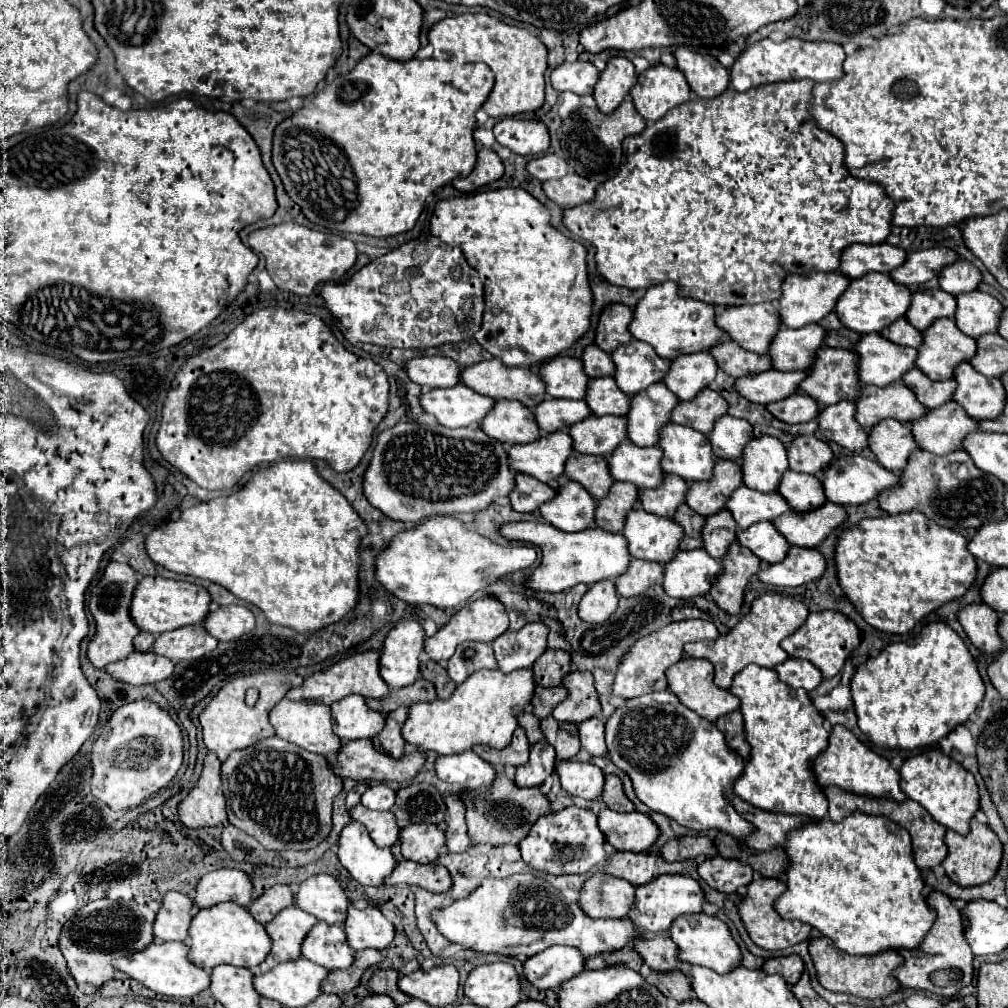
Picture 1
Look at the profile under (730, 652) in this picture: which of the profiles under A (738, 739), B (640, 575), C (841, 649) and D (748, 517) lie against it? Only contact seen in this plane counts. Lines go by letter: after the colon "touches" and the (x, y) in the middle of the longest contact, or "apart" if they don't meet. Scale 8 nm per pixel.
A: apart
B: apart
C: touches (792, 634)
D: apart

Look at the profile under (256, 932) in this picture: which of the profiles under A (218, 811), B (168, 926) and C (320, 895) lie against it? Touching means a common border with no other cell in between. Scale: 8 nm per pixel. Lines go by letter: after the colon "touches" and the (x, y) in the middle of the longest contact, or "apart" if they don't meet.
A: apart
B: touches (190, 925)
C: apart

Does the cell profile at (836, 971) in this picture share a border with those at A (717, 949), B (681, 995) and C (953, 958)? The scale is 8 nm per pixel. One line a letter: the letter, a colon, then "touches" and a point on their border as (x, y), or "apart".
A: apart
B: apart
C: touches (898, 968)

